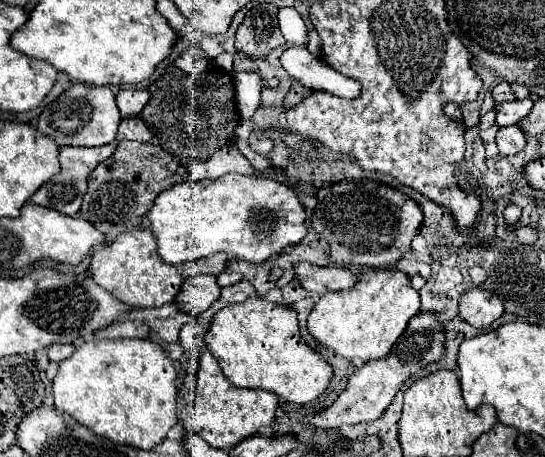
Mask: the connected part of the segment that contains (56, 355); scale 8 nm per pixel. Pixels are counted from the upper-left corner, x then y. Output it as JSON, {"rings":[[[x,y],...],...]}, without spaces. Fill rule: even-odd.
{"rings":[[[54,344],[48,348],[48,358],[54,362],[62,362],[64,358],[72,356],[74,352],[74,344]]]}

